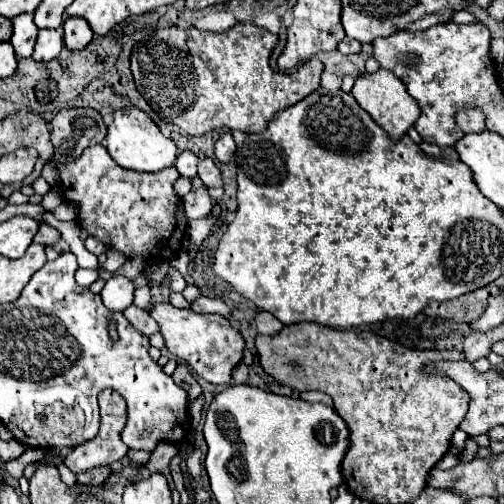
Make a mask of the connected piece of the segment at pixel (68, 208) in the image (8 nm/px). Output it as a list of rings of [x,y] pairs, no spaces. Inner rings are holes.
[[[63,202],[59,208],[53,210],[53,216],[55,216],[57,220],[75,220],[75,218],[77,218],[77,216],[75,216],[75,206],[69,204],[69,202]]]

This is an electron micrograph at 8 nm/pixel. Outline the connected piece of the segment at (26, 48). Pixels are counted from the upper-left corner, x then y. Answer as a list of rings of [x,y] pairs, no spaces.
[[[21,14],[21,16],[13,18],[13,36],[9,42],[13,44],[17,56],[33,54],[37,32],[39,32],[39,28],[33,22],[33,14]]]

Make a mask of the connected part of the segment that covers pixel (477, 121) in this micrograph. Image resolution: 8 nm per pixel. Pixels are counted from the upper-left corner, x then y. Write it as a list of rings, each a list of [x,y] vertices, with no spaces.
[[[467,106],[455,114],[455,122],[465,134],[481,132],[485,130],[485,112],[477,106]]]

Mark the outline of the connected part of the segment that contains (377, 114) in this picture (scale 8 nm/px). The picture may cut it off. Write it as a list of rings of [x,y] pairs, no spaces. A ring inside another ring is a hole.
[[[379,68],[373,74],[365,72],[365,74],[357,76],[351,94],[355,96],[355,100],[359,102],[359,106],[363,110],[367,110],[371,114],[371,118],[395,140],[407,134],[407,130],[417,122],[419,112],[421,112],[419,106],[417,106],[417,102],[409,96],[405,84],[391,70],[387,70],[387,68]]]

